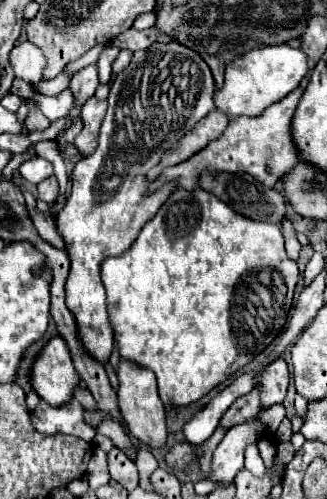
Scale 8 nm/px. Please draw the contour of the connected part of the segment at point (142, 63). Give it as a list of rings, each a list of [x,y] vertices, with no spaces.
[[[171,41],[153,43],[149,49],[135,51],[133,61],[115,75],[109,87],[109,109],[99,131],[95,153],[81,157],[71,173],[71,195],[57,213],[57,229],[65,239],[71,259],[71,273],[65,283],[67,307],[71,307],[75,315],[85,349],[101,363],[111,355],[113,329],[99,265],[105,257],[127,251],[143,225],[177,189],[177,183],[171,181],[149,193],[151,181],[147,179],[147,171],[155,167],[163,153],[187,135],[199,119],[215,109],[213,93],[213,75],[193,49]]]

